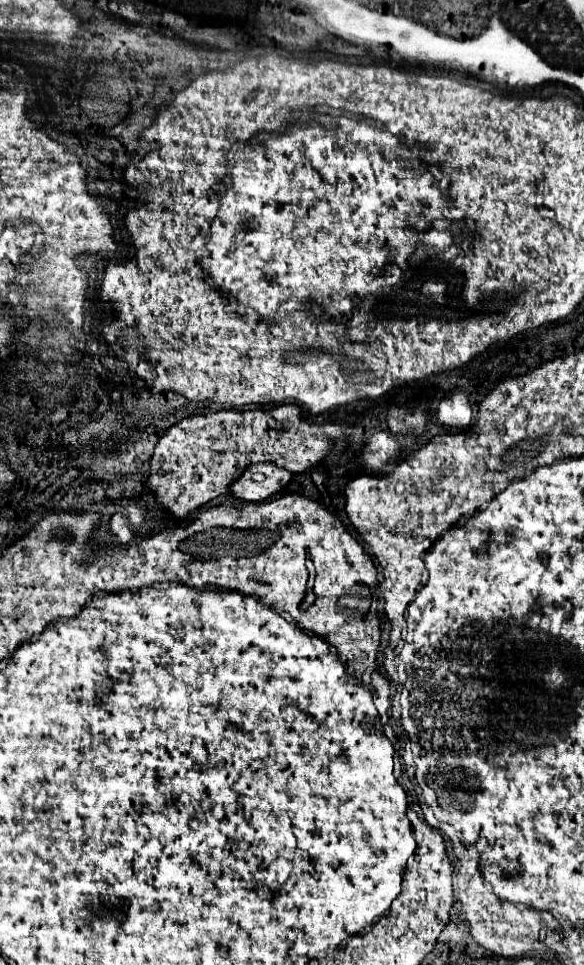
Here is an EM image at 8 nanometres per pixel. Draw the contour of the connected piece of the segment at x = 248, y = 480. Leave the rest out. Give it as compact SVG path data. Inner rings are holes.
M256 463L250 465L230 487L228 493L230 497L238 501L262 501L268 499L270 495L278 493L288 481L292 479L292 473L272 465L272 463Z

